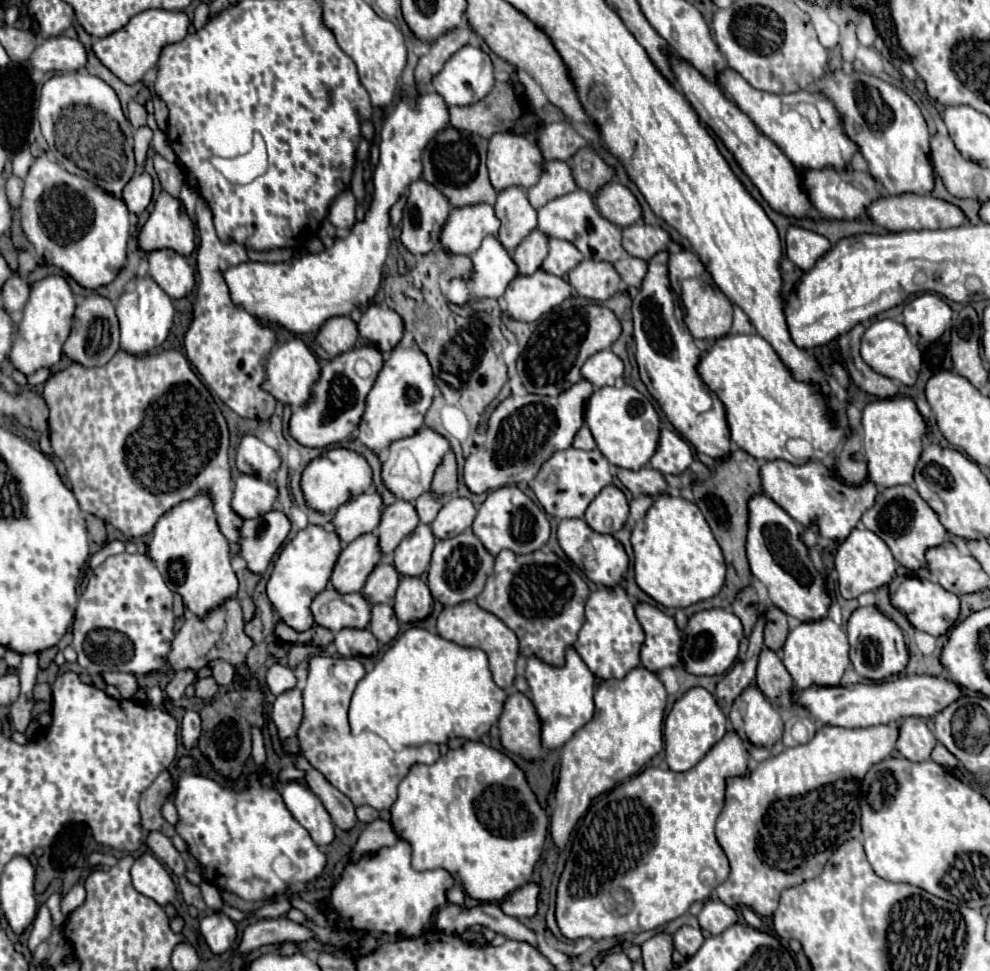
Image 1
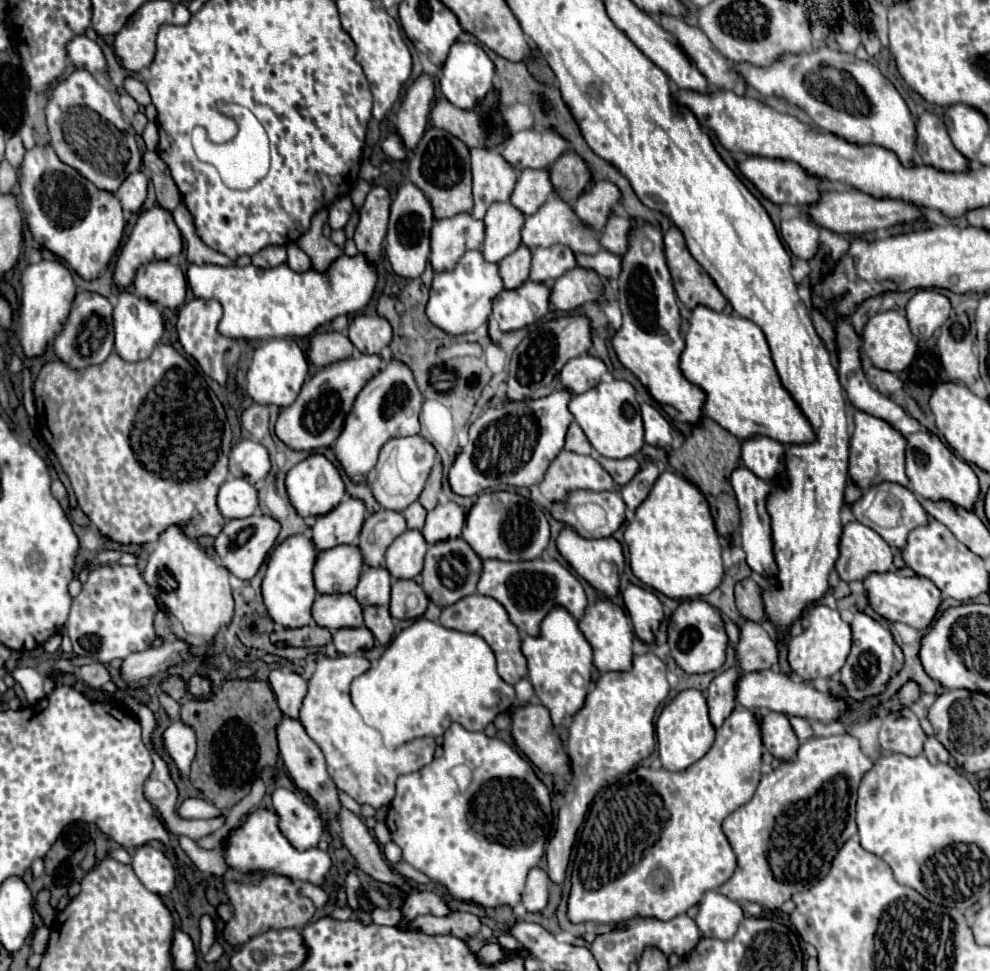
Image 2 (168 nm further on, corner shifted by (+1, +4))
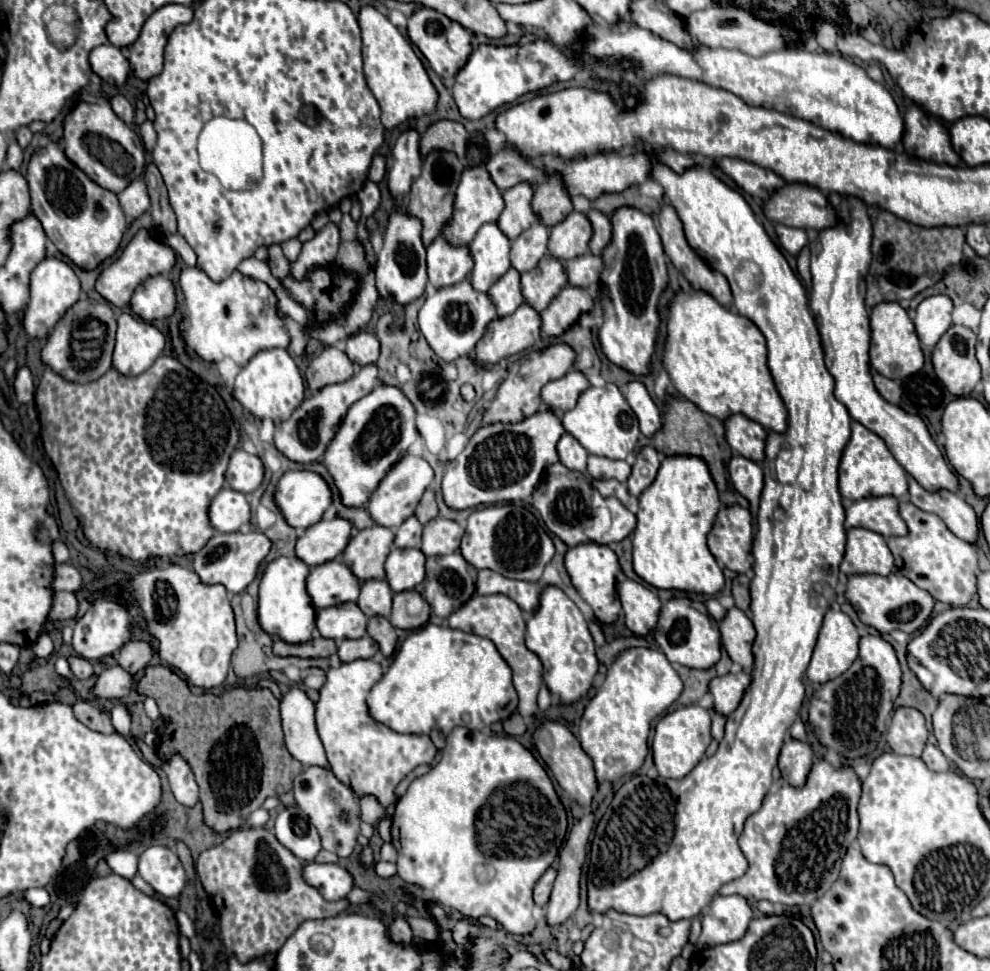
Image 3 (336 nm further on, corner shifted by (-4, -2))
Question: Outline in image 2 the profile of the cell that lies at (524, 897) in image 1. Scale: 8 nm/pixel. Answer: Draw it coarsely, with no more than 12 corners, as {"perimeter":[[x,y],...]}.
{"perimeter":[[531,869],[523,905],[537,913],[547,905],[547,873]]}

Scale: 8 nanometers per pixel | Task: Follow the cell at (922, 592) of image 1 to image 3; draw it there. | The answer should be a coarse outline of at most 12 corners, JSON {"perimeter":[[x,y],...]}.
{"perimeter":[[902,573],[850,575],[846,599],[878,633],[916,633],[934,609]]}

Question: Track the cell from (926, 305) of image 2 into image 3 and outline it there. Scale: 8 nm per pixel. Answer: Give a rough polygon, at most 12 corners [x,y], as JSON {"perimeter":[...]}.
{"perimeter":[[932,295],[916,307],[916,333],[934,347],[952,325],[952,299]]}

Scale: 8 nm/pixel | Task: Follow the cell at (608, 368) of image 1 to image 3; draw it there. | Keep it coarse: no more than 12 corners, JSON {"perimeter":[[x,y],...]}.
{"perimeter":[[572,369],[542,389],[542,401],[560,417],[576,407],[588,377]]}

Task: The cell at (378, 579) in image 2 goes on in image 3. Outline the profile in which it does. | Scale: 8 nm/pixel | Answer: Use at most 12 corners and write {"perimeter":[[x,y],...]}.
{"perimeter":[[386,581],[362,583],[358,607],[364,615],[388,617],[394,591]]}

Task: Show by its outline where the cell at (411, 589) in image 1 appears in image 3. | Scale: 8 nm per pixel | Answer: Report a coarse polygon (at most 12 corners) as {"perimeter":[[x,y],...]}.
{"perimeter":[[414,591],[394,595],[390,623],[414,631],[428,621],[430,607],[422,603],[420,613],[408,611]]}

